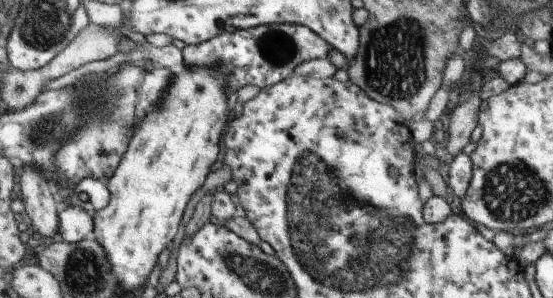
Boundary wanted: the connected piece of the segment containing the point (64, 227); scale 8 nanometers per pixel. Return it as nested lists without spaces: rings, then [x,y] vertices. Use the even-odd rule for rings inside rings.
[[[72,205],[58,213],[58,234],[64,242],[78,243],[94,235],[93,214]]]

